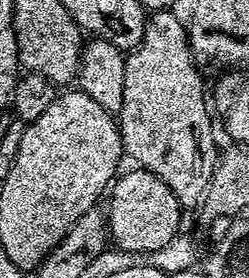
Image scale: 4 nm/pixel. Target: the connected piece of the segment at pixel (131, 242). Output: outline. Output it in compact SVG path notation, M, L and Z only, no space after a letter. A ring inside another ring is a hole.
M138 166L132 169L132 172L124 171L109 188L111 201L105 205L105 228L110 243L122 251L160 250L174 236L180 235L184 205L161 178Z

